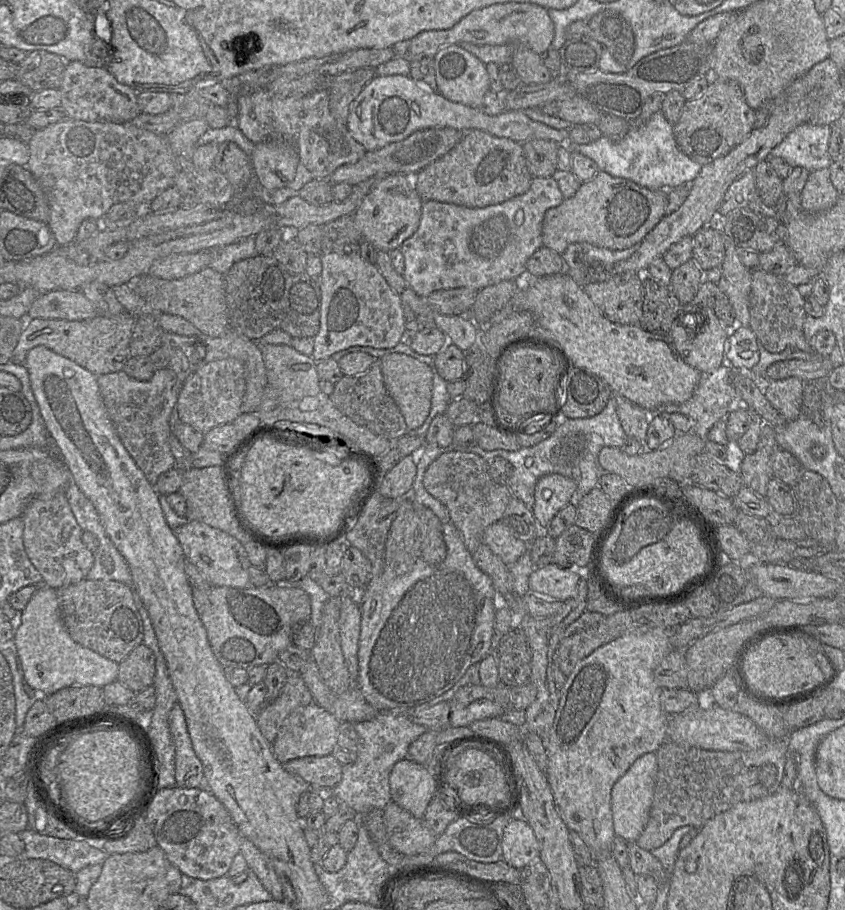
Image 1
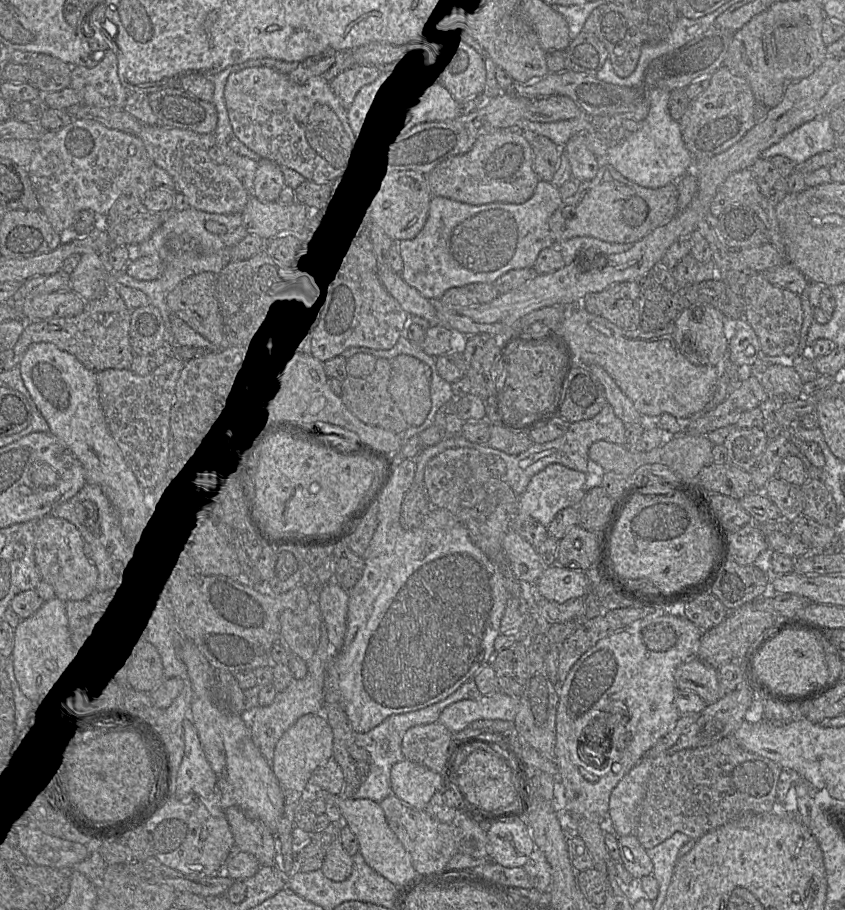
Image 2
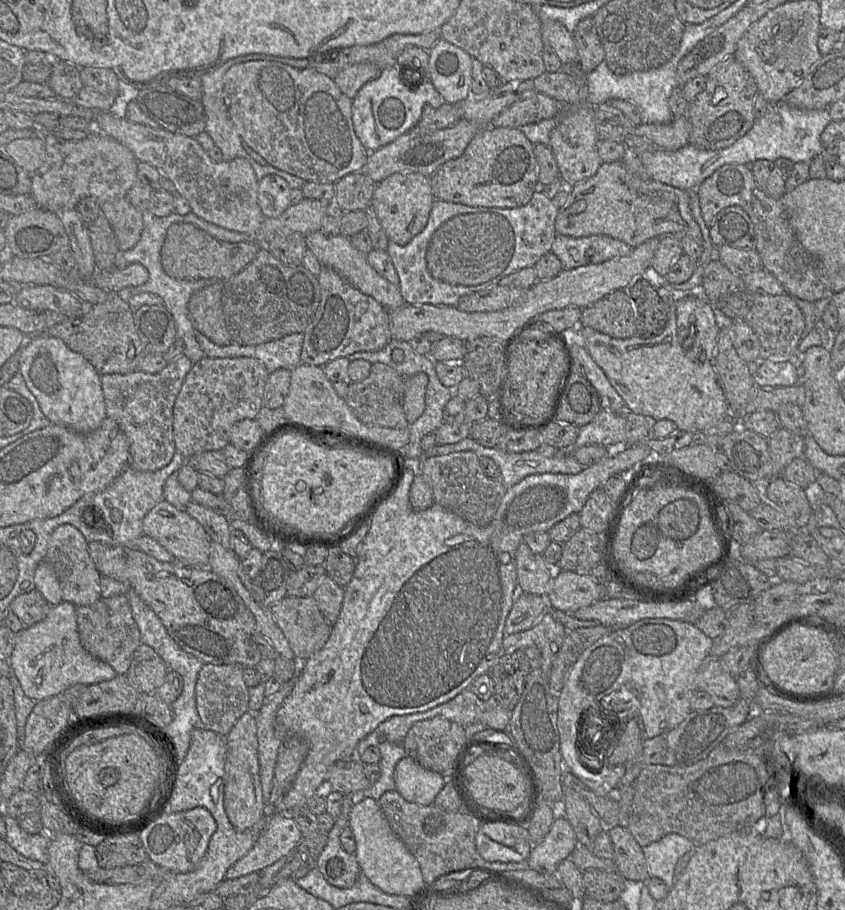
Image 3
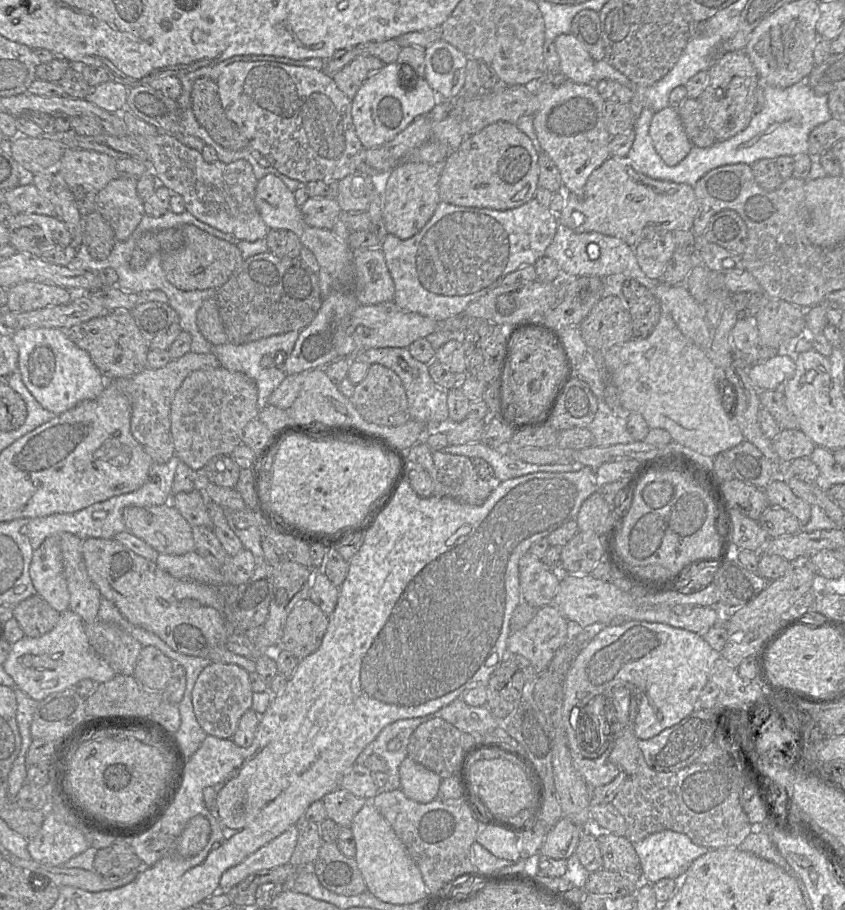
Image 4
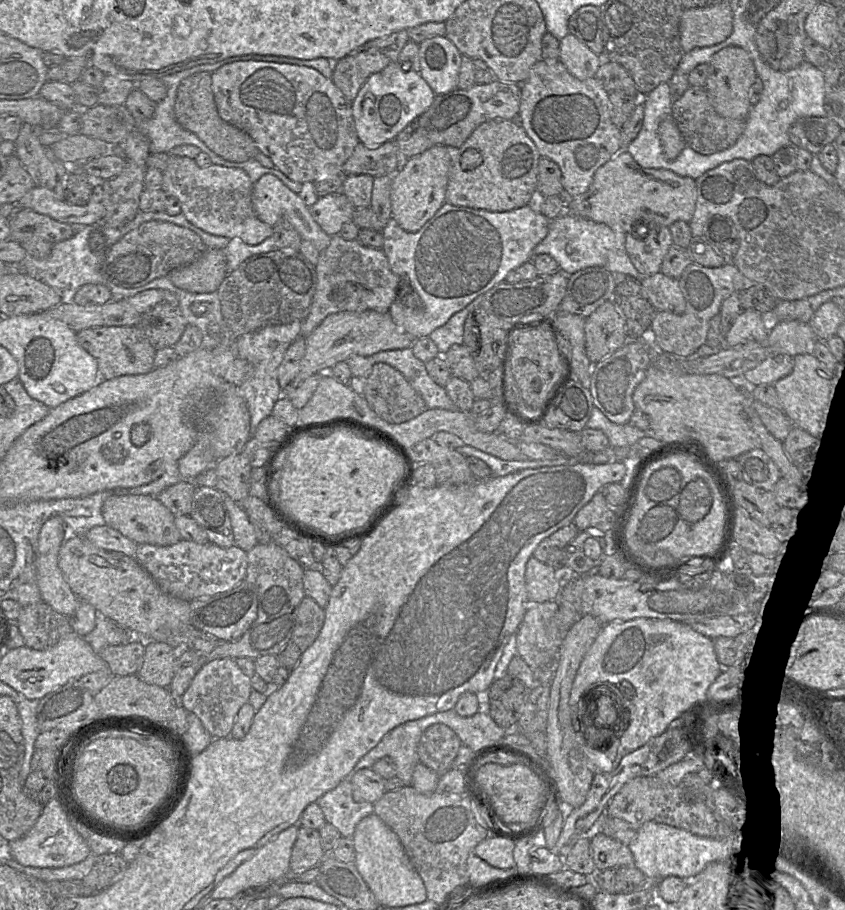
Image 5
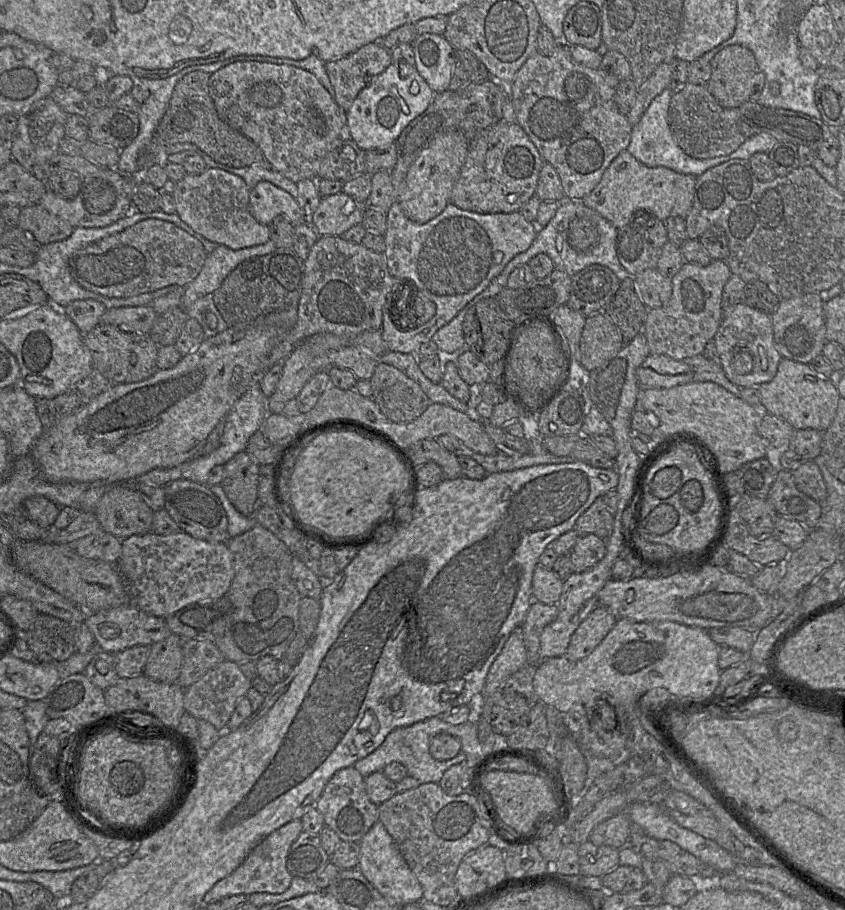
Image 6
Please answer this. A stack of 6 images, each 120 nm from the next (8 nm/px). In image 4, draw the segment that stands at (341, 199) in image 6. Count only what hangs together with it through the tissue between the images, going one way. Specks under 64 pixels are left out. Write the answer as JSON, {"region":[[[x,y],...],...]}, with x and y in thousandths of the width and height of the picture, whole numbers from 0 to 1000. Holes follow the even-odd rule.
{"region":[[[366,218],[356,227],[360,243],[369,249],[393,253],[405,231],[395,218]]]}

